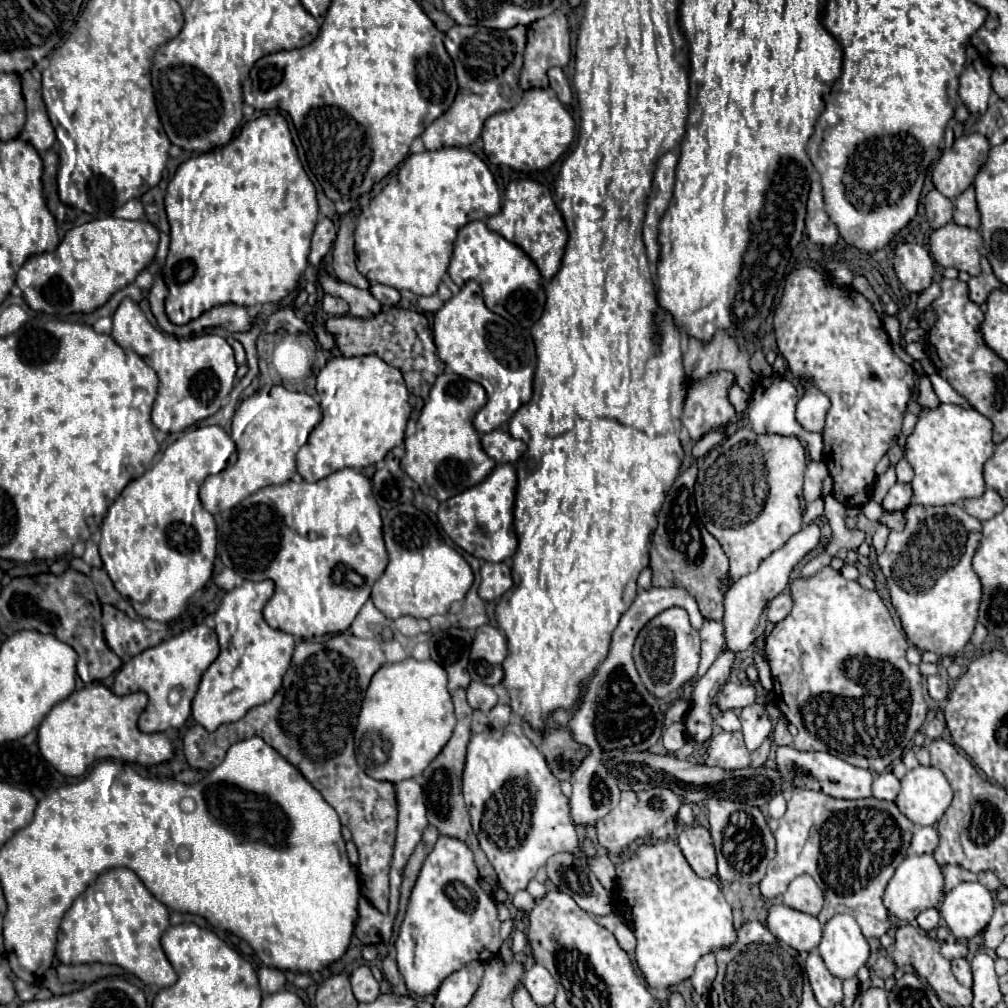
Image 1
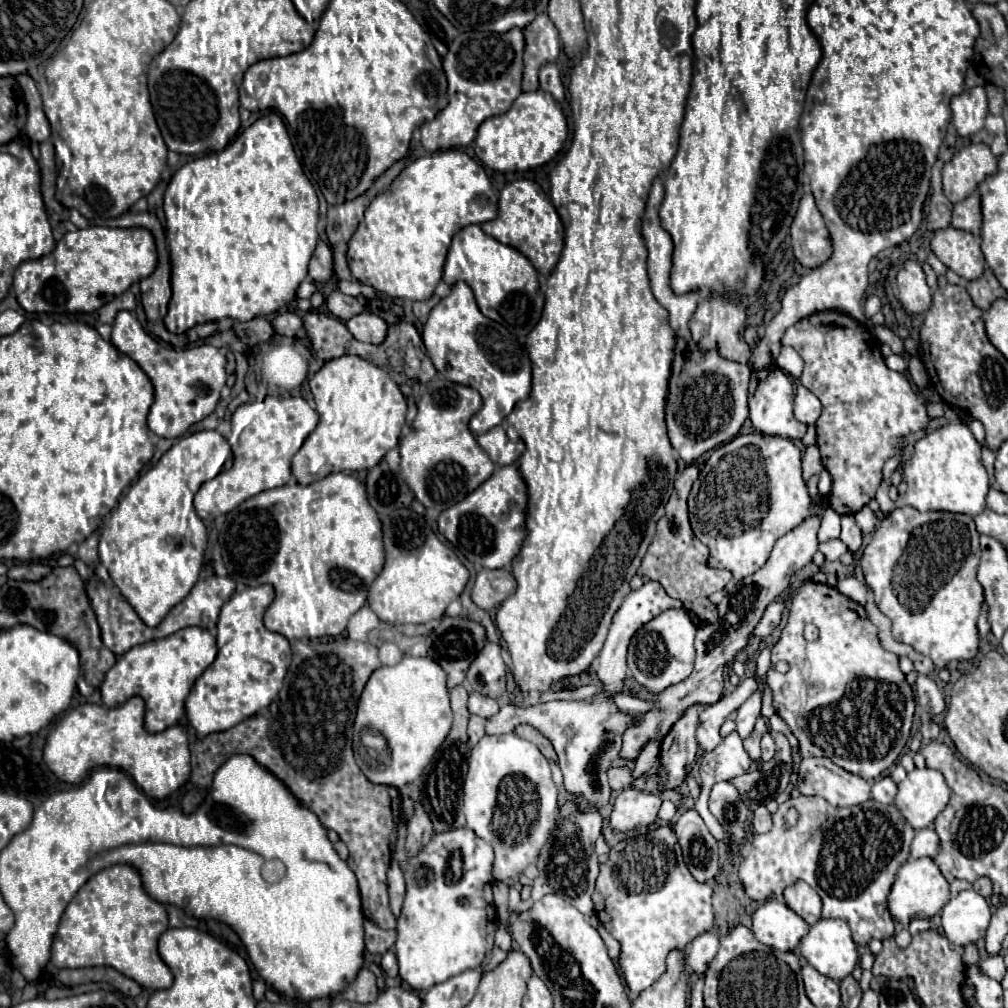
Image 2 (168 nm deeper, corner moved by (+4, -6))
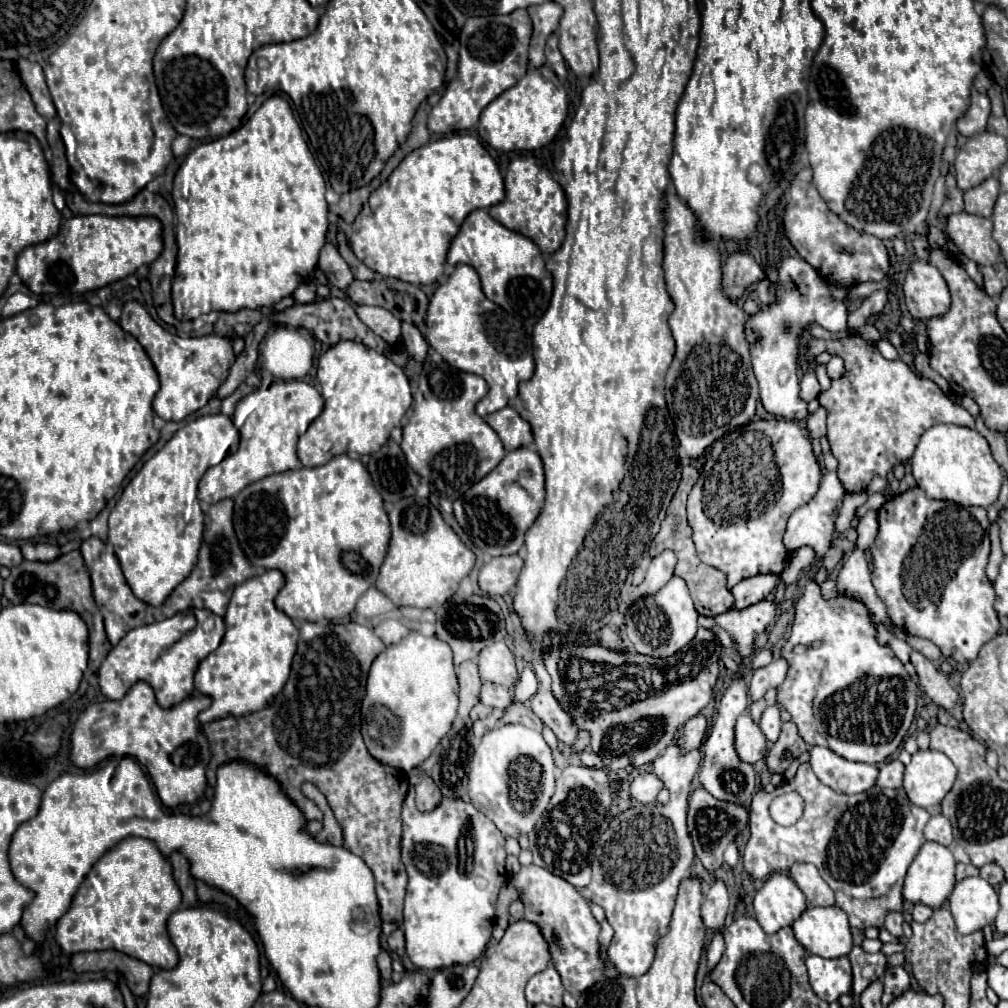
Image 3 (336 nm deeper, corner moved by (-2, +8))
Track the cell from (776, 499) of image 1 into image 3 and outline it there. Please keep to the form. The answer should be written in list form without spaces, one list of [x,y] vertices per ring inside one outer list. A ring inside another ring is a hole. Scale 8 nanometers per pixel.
[[[785,418],[749,422],[713,444],[699,474],[687,500],[687,518],[697,556],[727,576],[727,588],[757,574],[781,574],[793,554],[783,544],[785,524],[793,510],[805,506],[817,494],[821,482],[821,468],[803,426],[797,420]]]

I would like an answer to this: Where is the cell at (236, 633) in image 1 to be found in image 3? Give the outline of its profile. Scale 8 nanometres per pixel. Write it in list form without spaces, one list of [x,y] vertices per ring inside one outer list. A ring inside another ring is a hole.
[[[267,570],[265,574],[253,576],[235,586],[225,614],[227,632],[219,648],[213,650],[195,672],[197,690],[211,698],[211,706],[199,714],[201,724],[263,710],[283,690],[299,638],[291,618],[273,604],[283,584],[285,576],[279,570]]]

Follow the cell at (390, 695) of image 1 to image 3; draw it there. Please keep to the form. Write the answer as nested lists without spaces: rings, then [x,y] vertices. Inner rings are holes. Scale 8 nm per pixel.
[[[409,632],[399,644],[387,646],[369,670],[361,704],[363,738],[369,754],[397,770],[409,772],[425,762],[451,730],[459,705],[459,686],[451,648],[437,636]]]

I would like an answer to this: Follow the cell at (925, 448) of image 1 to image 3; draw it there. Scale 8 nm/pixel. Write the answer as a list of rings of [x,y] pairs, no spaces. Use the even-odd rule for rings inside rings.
[[[953,424],[931,426],[915,448],[911,458],[913,478],[917,486],[925,490],[929,498],[955,502],[959,506],[991,506],[999,498],[1003,470],[993,460],[987,440],[969,428],[959,428]]]

